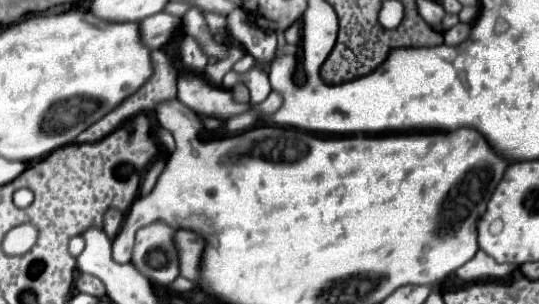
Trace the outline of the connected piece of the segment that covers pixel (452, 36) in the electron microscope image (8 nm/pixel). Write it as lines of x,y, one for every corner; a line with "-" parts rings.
458,23
458,25
454,25
452,29
444,31
444,43
446,43
446,45
458,45
458,43
462,43
464,39
468,39
468,33
470,33
470,25

